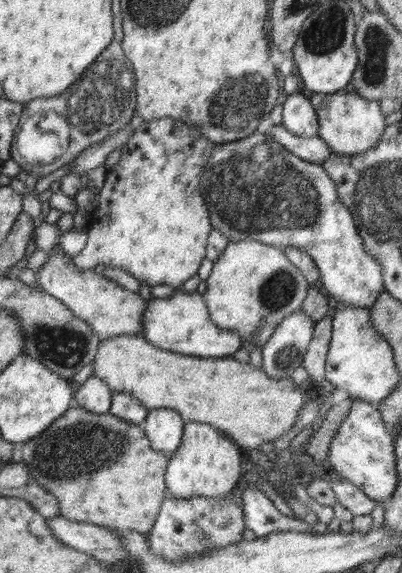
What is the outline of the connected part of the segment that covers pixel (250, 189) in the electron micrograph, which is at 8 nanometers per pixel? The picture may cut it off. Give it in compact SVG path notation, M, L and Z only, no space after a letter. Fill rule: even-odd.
M255 131L249 137L239 139L238 141L231 141L227 143L220 143L214 145L210 152L210 159L204 166L201 180L199 183L201 196L205 201L210 223L212 228L220 230L229 240L245 240L247 238L258 240L259 242L274 245L277 247L299 247L302 251L307 252L313 259L313 262L318 266L320 272L320 279L324 290L332 297L334 297L339 304L345 306L353 306L359 308L365 308L369 310L373 307L373 303L377 301L377 296L381 295L384 290L383 271L381 265L378 264L368 250L365 250L362 238L357 232L353 216L351 211L339 200L336 184L331 180L331 177L324 170L322 165L318 165L307 160L303 160L299 156L295 156L292 152L289 152L284 146L281 146L276 140L270 138L268 133L261 133Z

